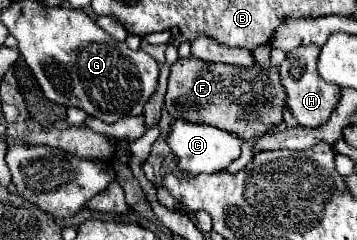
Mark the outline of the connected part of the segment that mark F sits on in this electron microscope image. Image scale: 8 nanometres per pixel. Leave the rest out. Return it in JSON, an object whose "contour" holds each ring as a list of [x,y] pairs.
{"contour":[[[188,57],[178,59],[170,69],[166,111],[172,115],[174,121],[182,119],[188,123],[206,123],[224,131],[234,131],[242,139],[252,139],[262,137],[272,127],[282,123],[284,105],[286,93],[274,67],[266,71],[258,65],[238,69]]]}

